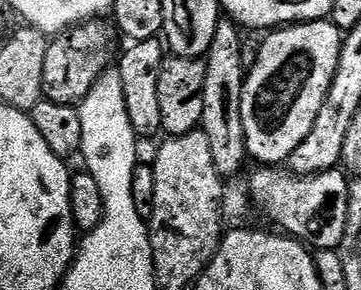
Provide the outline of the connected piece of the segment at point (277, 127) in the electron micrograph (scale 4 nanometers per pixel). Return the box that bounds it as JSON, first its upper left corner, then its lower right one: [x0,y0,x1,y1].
[242,20,342,164]

